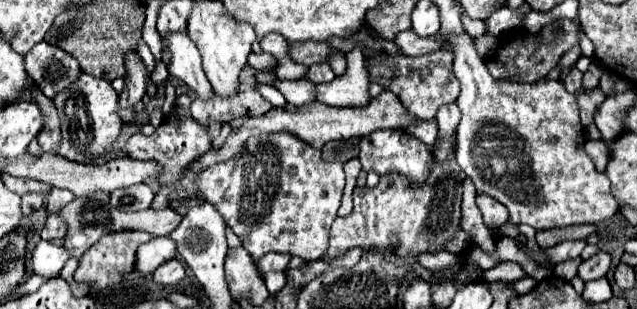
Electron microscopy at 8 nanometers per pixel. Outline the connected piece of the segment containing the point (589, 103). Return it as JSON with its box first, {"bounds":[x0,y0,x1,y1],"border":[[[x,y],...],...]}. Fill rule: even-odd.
{"bounds":[579,87,605,127],"border":[[[597,87],[593,93],[581,93],[579,95],[579,109],[581,109],[581,125],[589,127],[593,123],[593,115],[595,111],[601,107],[601,103],[605,101],[605,95],[601,93],[601,89]]]}

